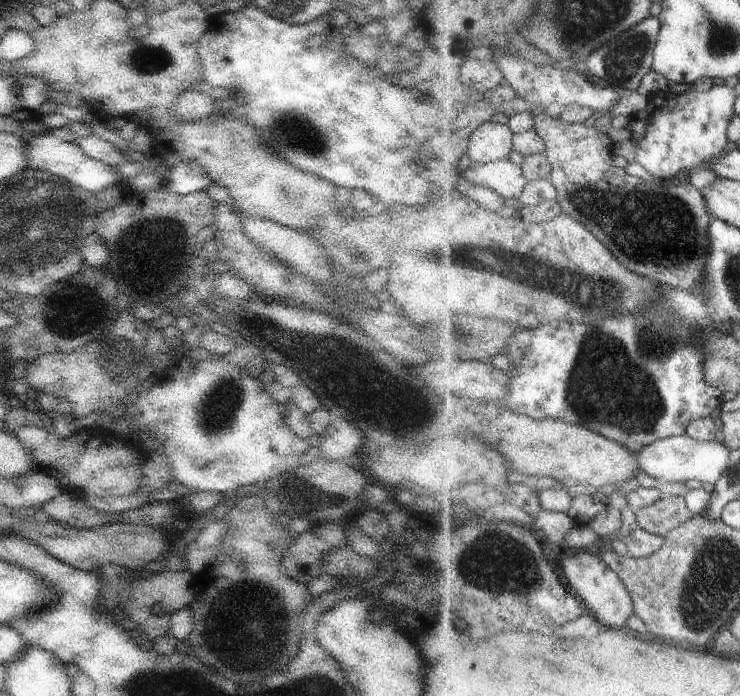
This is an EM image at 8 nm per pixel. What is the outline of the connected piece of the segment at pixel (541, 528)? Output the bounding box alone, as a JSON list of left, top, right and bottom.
[531,507,577,547]

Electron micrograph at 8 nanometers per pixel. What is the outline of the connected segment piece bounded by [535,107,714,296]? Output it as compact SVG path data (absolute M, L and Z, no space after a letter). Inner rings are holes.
M546 107L535 110L535 130L546 142L548 160L553 165L549 180L558 190L558 202L564 214L572 214L574 218L584 222L606 246L612 246L612 252L620 262L634 268L638 274L662 285L674 289L683 289L695 296L705 292L703 285L707 278L707 265L711 258L711 225L714 218L707 206L705 194L687 179L677 181L655 180L642 186L625 185L615 187L607 184L607 178L615 169L614 140L598 125L563 122L561 118L551 118L546 114Z

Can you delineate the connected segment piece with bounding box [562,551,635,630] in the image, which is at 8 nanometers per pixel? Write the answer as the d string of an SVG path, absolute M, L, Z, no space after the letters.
M580 552L563 560L562 568L569 584L578 592L588 610L592 612L598 622L602 622L608 628L628 628L628 620L635 613L635 599L620 574L602 562L600 556Z

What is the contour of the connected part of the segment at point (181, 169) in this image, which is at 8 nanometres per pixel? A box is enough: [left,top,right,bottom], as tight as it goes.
[168,160,214,196]

